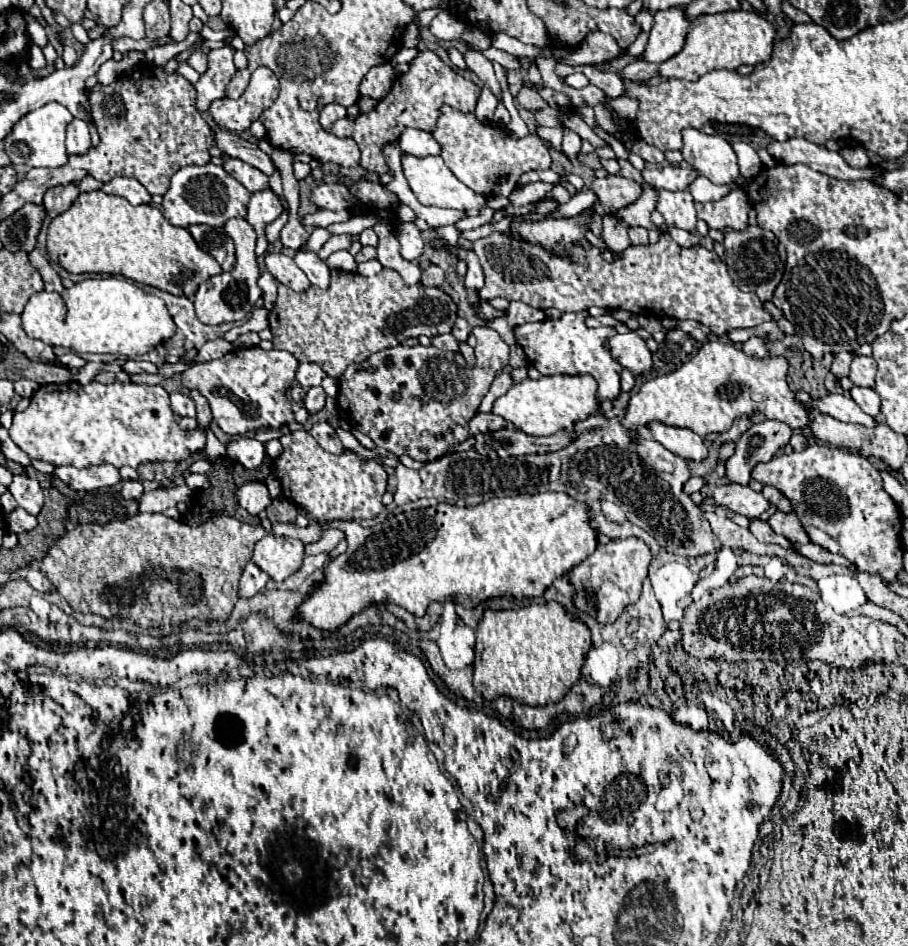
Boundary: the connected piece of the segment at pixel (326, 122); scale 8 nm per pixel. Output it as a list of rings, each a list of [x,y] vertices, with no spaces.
[[[327,104],[327,106],[321,110],[319,122],[321,122],[321,126],[323,126],[325,130],[331,130],[331,124],[333,124],[337,118],[343,118],[343,116],[347,116],[347,108],[343,108],[343,106],[339,106],[339,104]]]

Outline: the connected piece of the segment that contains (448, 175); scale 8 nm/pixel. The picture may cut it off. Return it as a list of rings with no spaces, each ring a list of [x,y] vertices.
[[[401,154],[401,162],[403,162],[403,172],[405,178],[413,190],[413,194],[417,196],[417,200],[425,206],[439,206],[439,208],[457,208],[457,210],[465,210],[467,216],[475,216],[479,214],[481,208],[485,208],[485,198],[475,194],[471,188],[467,188],[461,180],[457,180],[453,176],[453,172],[445,166],[441,156],[423,156],[417,158],[413,154]]]

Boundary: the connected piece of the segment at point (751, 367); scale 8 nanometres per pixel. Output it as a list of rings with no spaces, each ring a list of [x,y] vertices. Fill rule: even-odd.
[[[711,340],[703,344],[681,368],[645,382],[641,390],[631,396],[623,424],[633,428],[659,420],[663,424],[689,428],[699,436],[707,436],[711,432],[727,432],[733,420],[757,410],[765,418],[781,420],[791,428],[803,430],[811,422],[807,410],[793,400],[793,392],[787,386],[787,372],[789,360],[785,356],[753,358],[733,342]]]

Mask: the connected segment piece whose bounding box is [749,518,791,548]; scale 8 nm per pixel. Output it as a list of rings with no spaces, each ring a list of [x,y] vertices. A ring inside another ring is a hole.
[[[749,518],[749,520],[751,520],[749,530],[751,530],[751,534],[753,534],[759,542],[773,542],[773,544],[779,544],[779,546],[783,546],[783,548],[791,548],[789,540],[783,538],[783,536],[779,536],[779,534],[775,534],[767,522],[763,522],[763,520],[759,520],[759,518]]]

